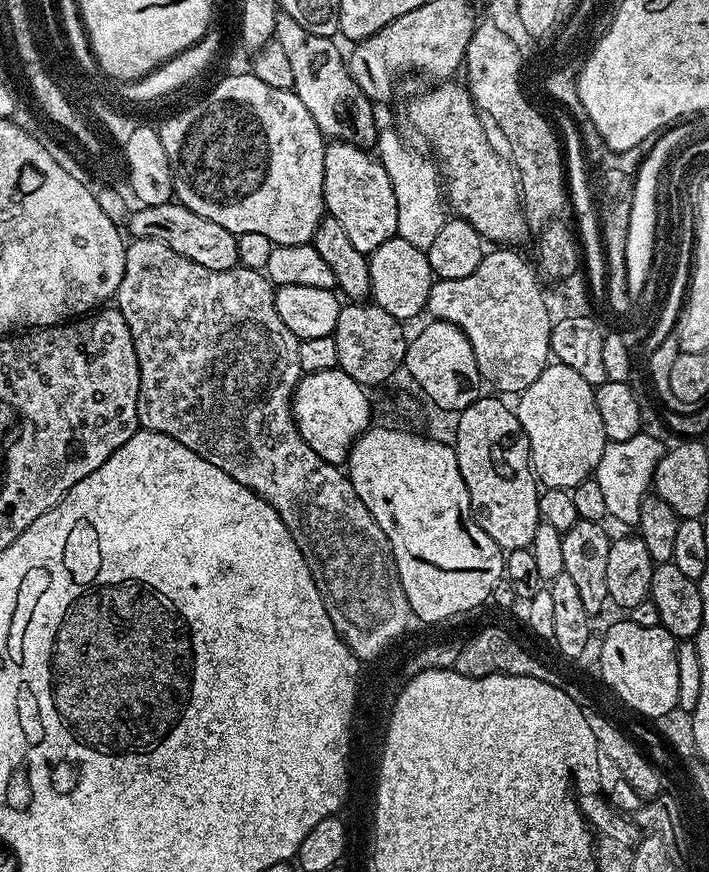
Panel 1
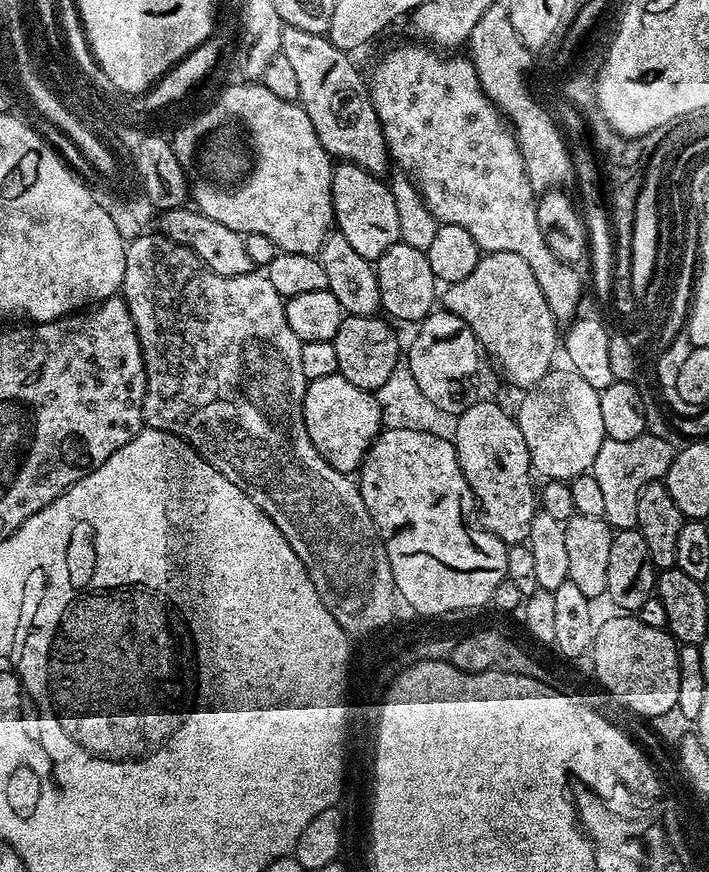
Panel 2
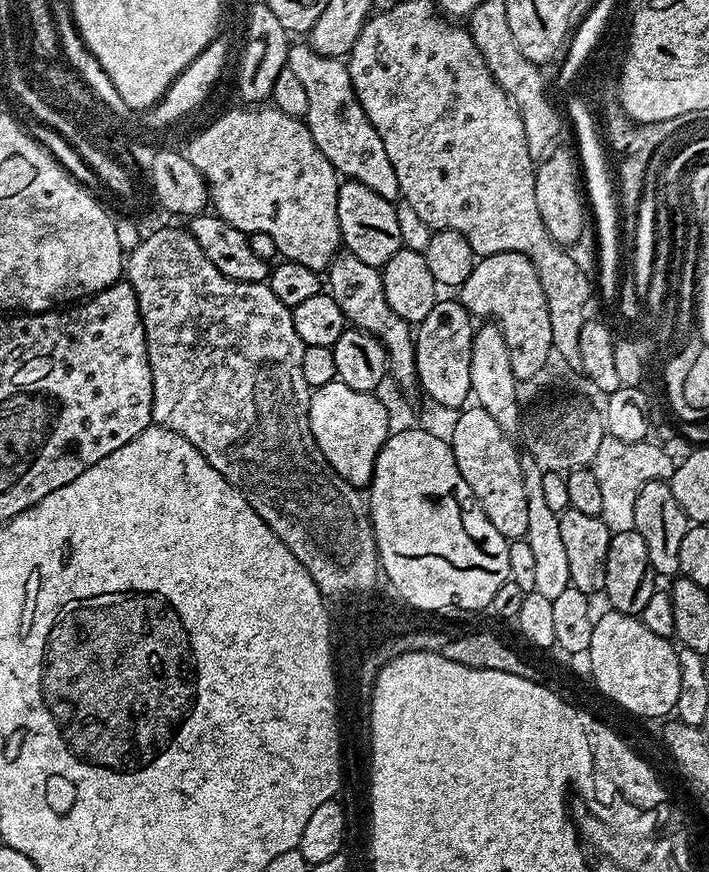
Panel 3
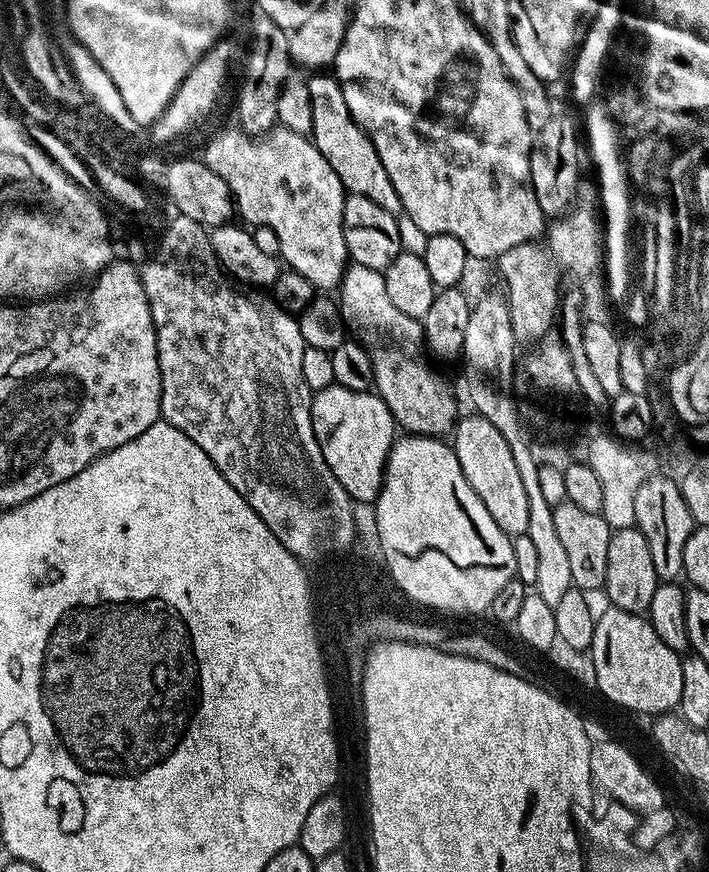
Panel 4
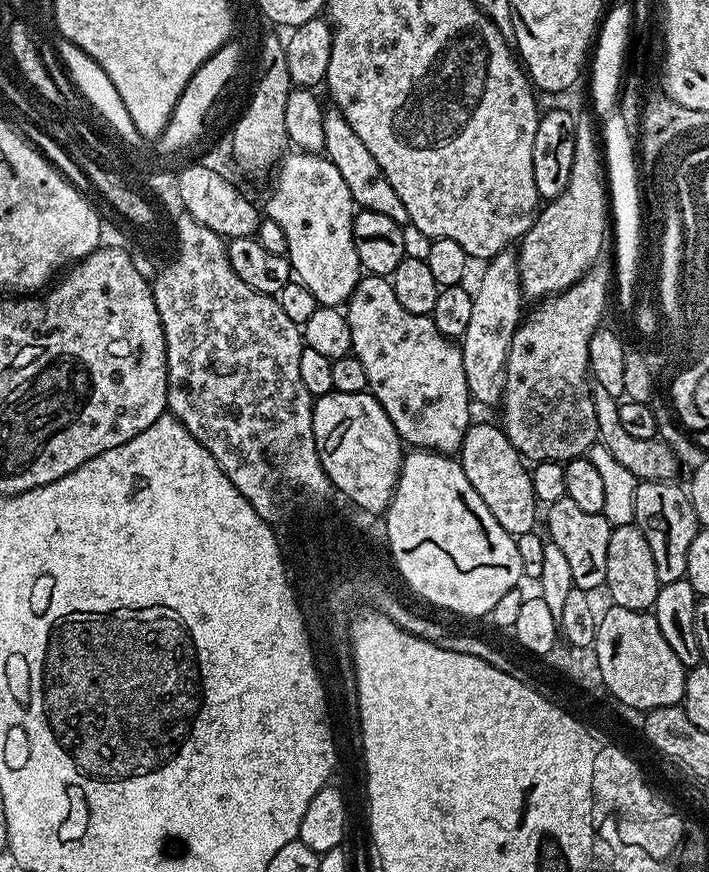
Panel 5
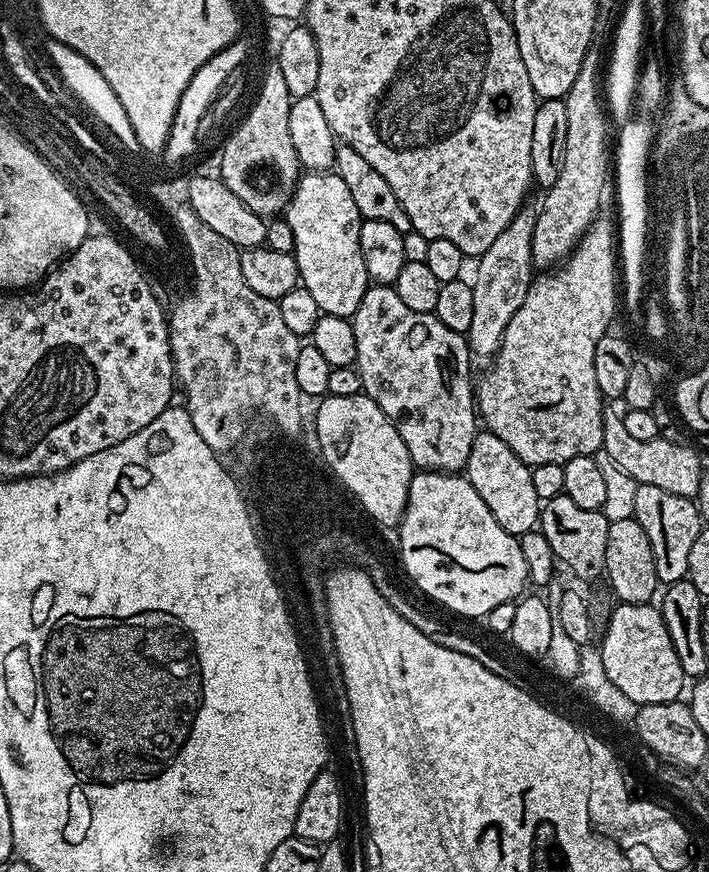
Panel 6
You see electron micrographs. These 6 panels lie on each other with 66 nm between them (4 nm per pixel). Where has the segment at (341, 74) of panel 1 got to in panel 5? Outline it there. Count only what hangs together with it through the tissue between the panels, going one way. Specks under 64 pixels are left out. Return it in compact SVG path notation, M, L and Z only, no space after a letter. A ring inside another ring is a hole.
M332 106L325 111L324 129L326 130L324 143L326 158L331 164L338 166L338 174L342 174L357 209L374 214L386 214L386 218L394 218L394 222L398 222L401 226L407 224L408 215L406 206L402 206L402 198L398 198L394 186L390 186L390 178L382 174L382 166L374 162L374 154L366 150L362 138L358 138L358 134L350 130L350 124L346 122L339 108Z

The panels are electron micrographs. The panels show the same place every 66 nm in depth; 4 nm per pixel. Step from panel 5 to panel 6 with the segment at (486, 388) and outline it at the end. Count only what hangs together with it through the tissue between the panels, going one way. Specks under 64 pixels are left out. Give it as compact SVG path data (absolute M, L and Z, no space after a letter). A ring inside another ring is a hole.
M525 206L494 238L490 250L486 250L478 258L480 264L476 268L476 282L471 285L473 294L474 314L466 339L468 347L477 361L491 361L500 349L502 334L506 326L510 326L510 318L518 314L518 306L522 306L522 298L526 298L528 288L534 279L534 265L532 263L532 239L534 238L534 222L536 212Z

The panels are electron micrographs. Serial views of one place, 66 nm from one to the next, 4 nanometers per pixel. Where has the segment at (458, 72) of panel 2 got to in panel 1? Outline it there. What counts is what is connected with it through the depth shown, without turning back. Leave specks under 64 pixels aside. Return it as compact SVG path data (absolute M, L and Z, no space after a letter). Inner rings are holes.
M440 82L435 85L436 89L433 92L428 92L425 96L420 96L412 105L408 108L408 116L412 119L412 124L429 140L430 143L436 147L436 156L435 159L438 161L438 171L442 177L443 187L446 189L446 200L450 205L451 211L452 208L457 217L466 222L470 222L470 226L474 226L474 230L478 230L478 234L484 237L485 241L491 242L493 240L493 245L496 246L516 246L516 243L523 238L524 235L530 231L530 225L525 217L524 209L522 207L522 193L518 183L518 177L514 171L513 165L509 163L507 159L504 160L499 156L498 153L492 149L492 144L488 141L488 136L484 133L484 124L485 121L481 118L481 115L478 113L478 109L475 104L472 102L472 97L469 96L467 87L460 86L460 88L451 88L451 83Z

